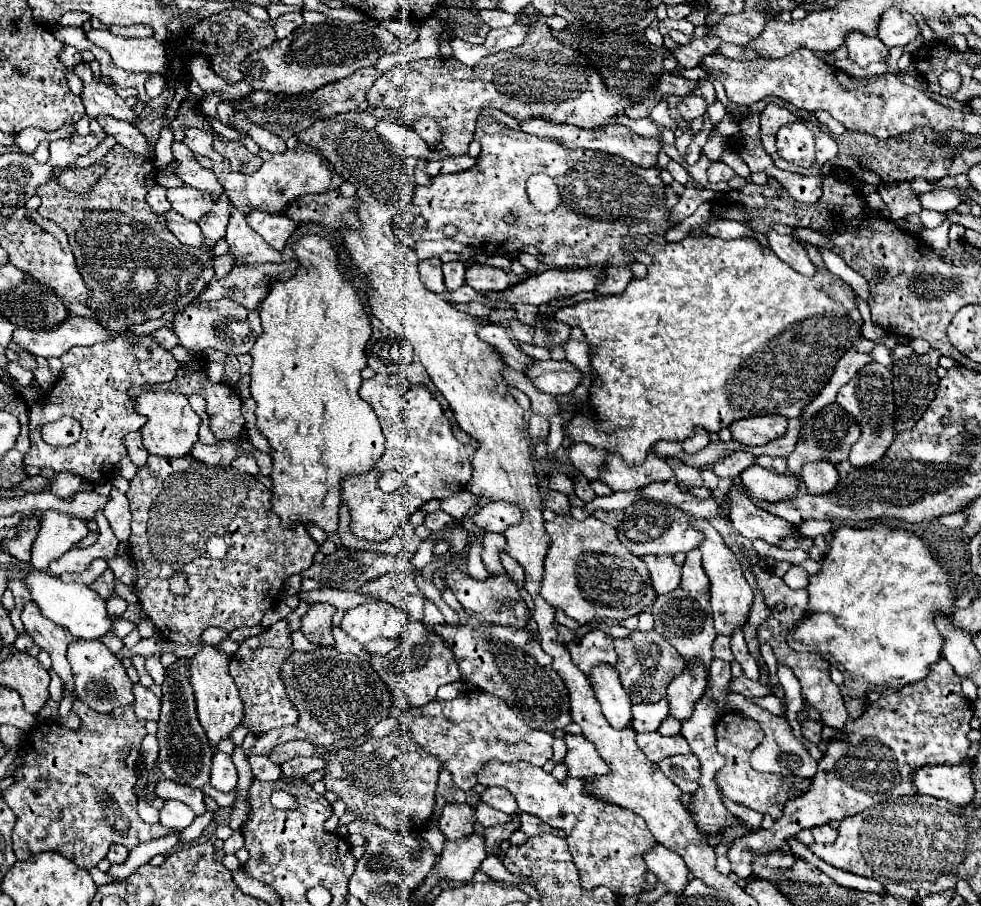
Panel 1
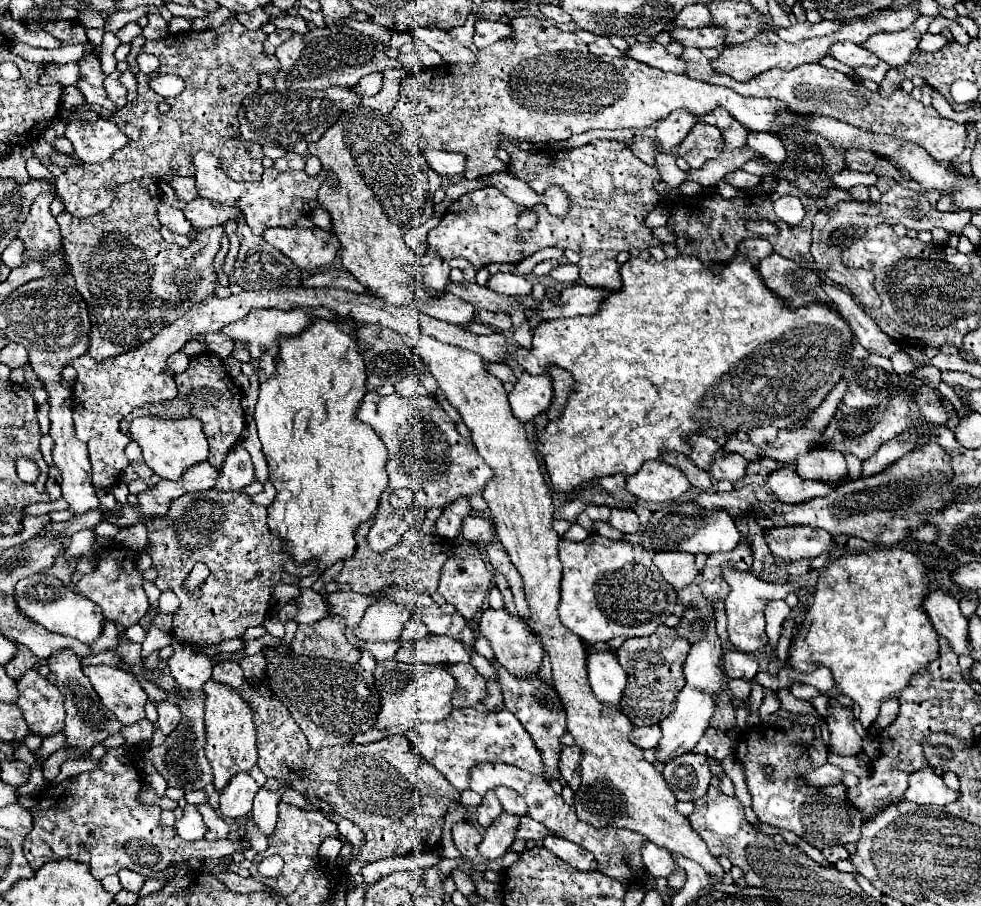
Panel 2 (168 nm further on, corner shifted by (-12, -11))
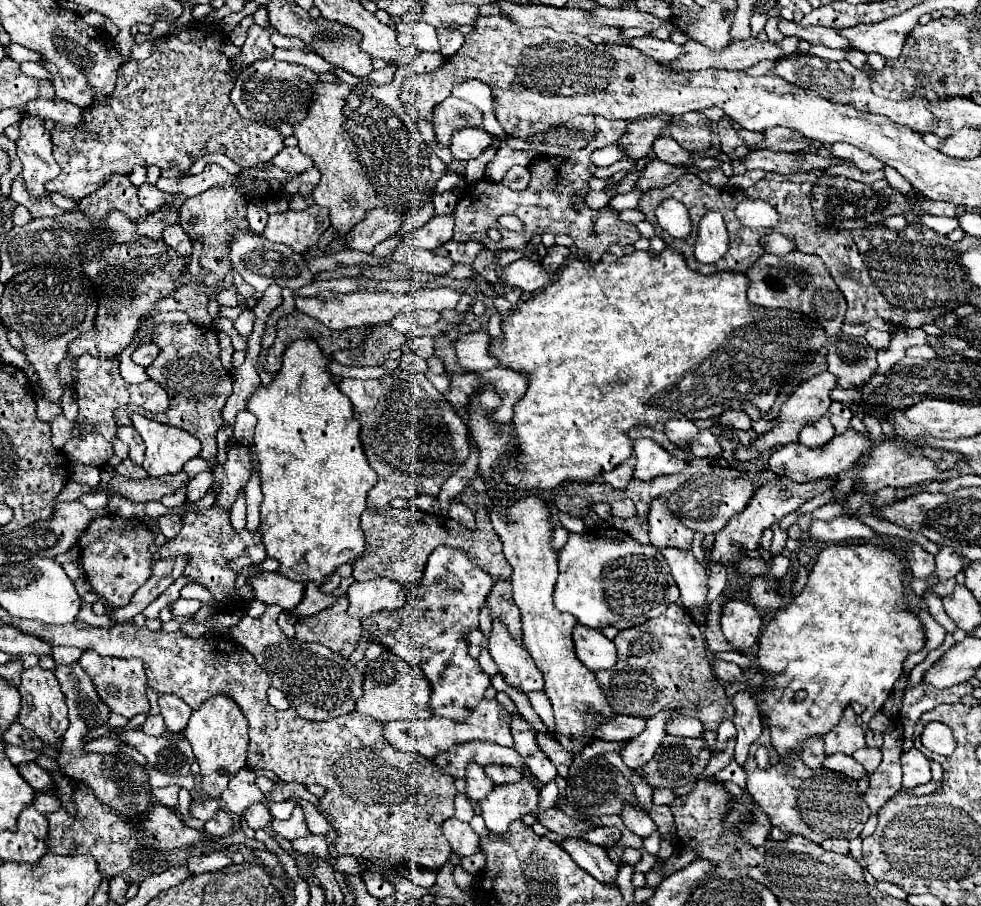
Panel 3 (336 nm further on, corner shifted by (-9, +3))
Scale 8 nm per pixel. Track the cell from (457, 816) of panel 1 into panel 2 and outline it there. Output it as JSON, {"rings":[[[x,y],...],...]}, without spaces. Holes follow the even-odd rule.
{"rings":[[[458,822],[452,826],[452,838],[456,848],[466,860],[474,860],[478,856],[478,844],[482,842],[482,834],[470,822]]]}

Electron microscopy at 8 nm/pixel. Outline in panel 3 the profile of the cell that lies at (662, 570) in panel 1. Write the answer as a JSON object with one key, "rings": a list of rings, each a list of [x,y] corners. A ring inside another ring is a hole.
{"rings":[[[655,498],[651,502],[651,512],[649,512],[647,522],[649,522],[651,546],[655,546],[657,550],[665,550],[665,548],[679,548],[683,552],[691,550],[693,530],[685,528],[665,508],[665,498]]]}

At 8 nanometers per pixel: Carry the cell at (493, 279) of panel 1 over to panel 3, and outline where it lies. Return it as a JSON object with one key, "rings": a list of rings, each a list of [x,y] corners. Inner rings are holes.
{"rings":[[[529,258],[515,260],[501,268],[501,280],[509,286],[519,286],[521,290],[535,292],[547,286],[549,274],[541,268],[539,262],[533,262]]]}

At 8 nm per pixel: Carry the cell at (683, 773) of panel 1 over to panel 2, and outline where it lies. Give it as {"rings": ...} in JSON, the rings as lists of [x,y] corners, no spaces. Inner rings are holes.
{"rings":[[[686,752],[682,756],[672,758],[664,766],[662,774],[668,788],[674,792],[676,800],[682,802],[694,802],[702,798],[712,778],[708,768],[708,758],[694,752]]]}

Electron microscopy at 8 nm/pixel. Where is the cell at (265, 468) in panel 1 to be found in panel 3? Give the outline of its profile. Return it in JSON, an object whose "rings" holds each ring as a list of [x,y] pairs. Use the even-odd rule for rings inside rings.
{"rings":[[[241,490],[233,508],[231,508],[231,524],[233,528],[245,528],[245,492]]]}

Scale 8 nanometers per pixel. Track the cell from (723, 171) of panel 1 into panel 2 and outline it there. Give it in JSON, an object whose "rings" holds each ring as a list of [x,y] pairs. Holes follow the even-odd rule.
{"rings":[[[734,170],[732,174],[728,174],[726,176],[726,182],[730,182],[732,186],[736,186],[736,188],[754,188],[754,186],[758,186],[760,182],[762,182],[762,178],[760,176],[754,176],[754,174],[748,174],[748,172],[744,172],[744,170]]]}

